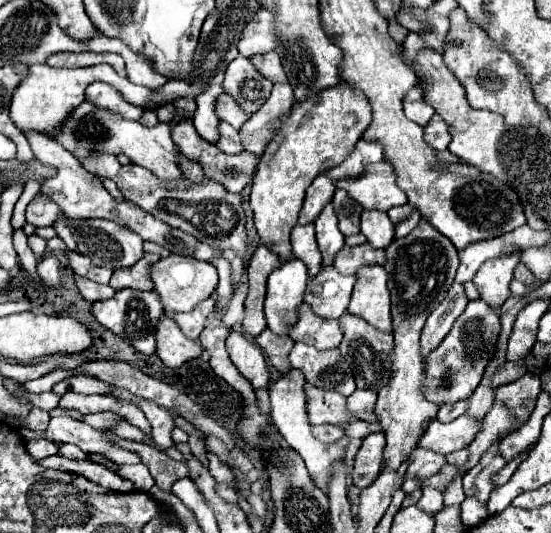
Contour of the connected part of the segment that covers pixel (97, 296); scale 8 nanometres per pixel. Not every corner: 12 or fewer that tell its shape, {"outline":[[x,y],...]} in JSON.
{"outline":[[78,277],[82,297],[90,303],[110,299],[116,293],[110,285],[98,285]]}

